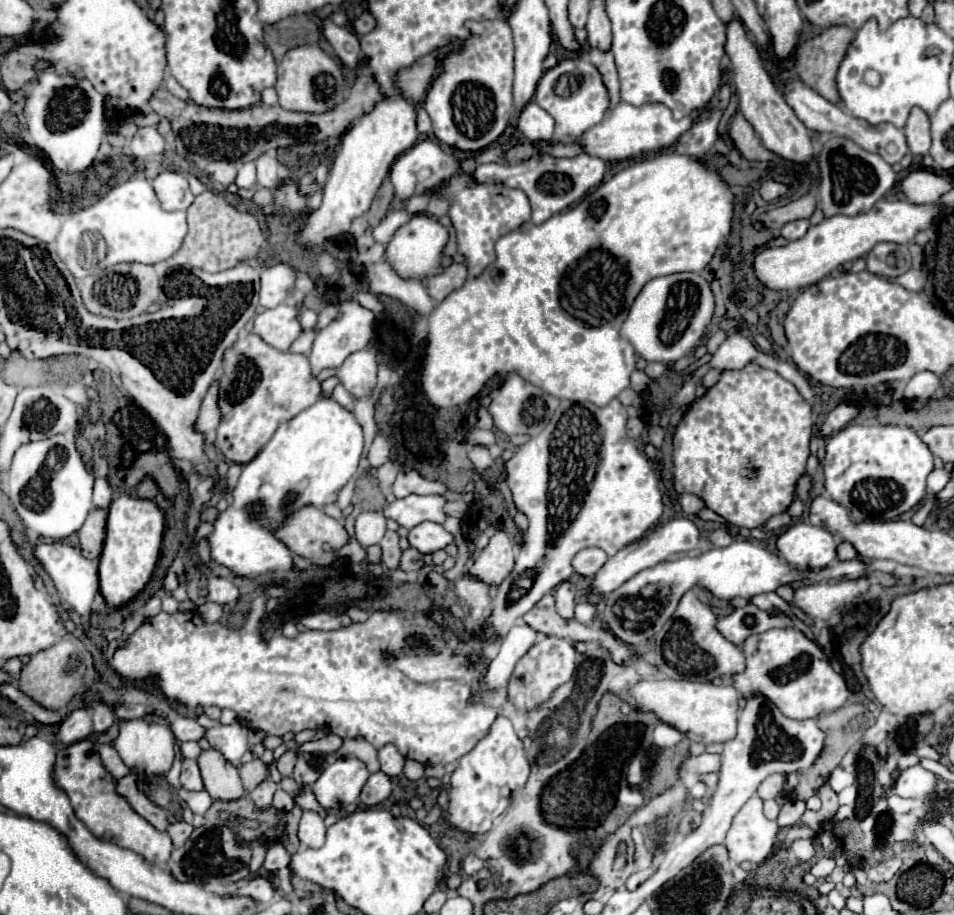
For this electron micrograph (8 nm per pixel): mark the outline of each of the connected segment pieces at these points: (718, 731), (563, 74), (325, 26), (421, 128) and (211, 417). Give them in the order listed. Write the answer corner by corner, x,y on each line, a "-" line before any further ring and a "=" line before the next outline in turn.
641,679
629,687
631,707
637,711
655,713
659,721
679,729
691,741
711,745
725,743
737,733
737,713
739,713
739,693
733,685
715,685
715,683
693,683
693,681
657,681
=
569,57
549,69
537,83
533,101
555,119
555,137
577,141
587,129
601,123
609,111
609,93
601,73
585,57
=
321,17
321,29
323,29
325,39
333,45
335,55
343,61
343,65
355,71
359,63
359,53
361,53
357,35
349,27
339,27
331,19
325,19
325,17
=
423,107
417,109
417,131
419,133
431,133
431,119
=
217,383
209,389
203,405
201,405
201,415
197,419
197,429
205,433
207,445
215,441
215,429
219,425
219,409
217,409

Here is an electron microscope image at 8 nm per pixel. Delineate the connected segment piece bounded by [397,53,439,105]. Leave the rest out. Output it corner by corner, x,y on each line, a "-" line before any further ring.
429,53
425,57
421,57
419,61
415,61
415,65
411,69
399,71
397,85
403,91
403,95
407,99
411,99
415,105
423,105
437,67
439,67
439,57
435,53

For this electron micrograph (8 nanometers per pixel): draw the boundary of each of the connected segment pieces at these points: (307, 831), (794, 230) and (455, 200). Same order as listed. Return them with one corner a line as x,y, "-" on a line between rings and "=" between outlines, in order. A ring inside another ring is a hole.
303,811
299,821
299,841
307,847
321,847
325,843
325,823
315,811
=
799,219
799,221
791,221
787,225
781,227
781,237
785,237
787,241
797,241
801,239
809,229
809,219
=
425,139
407,149
399,159
391,165
389,179
395,189
395,201
403,205
413,195
421,195
431,191
441,199
449,199
449,219
457,233
457,251
465,257
467,277
479,277
485,267
495,261
495,243
499,237
511,233
513,229
521,227
521,223
531,221
531,207
529,199
521,189
505,187
503,183
477,183
471,173
461,171
461,163
445,153
438,141

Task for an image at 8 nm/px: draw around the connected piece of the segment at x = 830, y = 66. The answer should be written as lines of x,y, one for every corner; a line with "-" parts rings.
833,25
833,27
827,27
823,33
799,43
795,49
795,71
797,71
797,75
803,79
805,85
809,85
817,93
821,93
831,103
839,101
839,93
835,89
835,73
837,73
841,59
845,57
845,49
851,43
853,35
855,35
853,29
849,29
847,25

